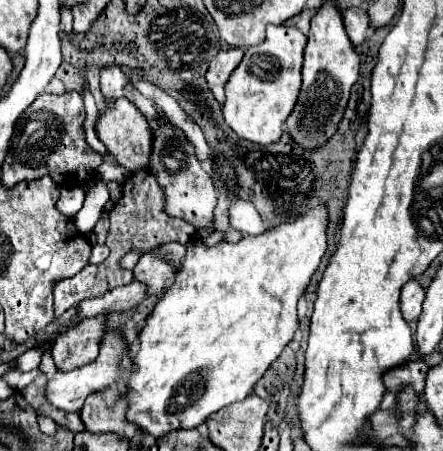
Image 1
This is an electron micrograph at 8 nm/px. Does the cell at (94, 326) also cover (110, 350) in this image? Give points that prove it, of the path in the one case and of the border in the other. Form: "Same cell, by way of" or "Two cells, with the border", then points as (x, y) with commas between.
Two cells, with the border (58, 370), (72, 371), (77, 367), (84, 367), (94, 363), (99, 356), (103, 339), (110, 330)

